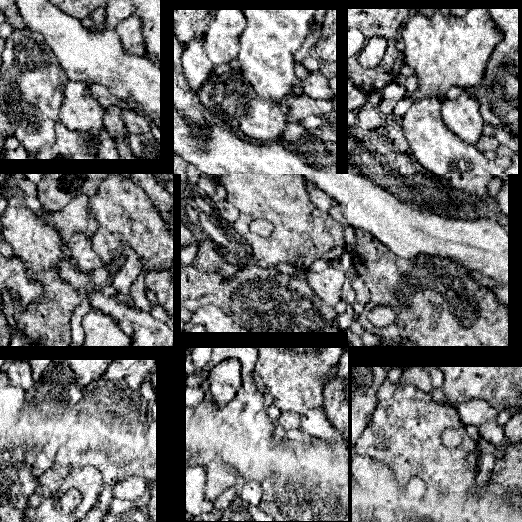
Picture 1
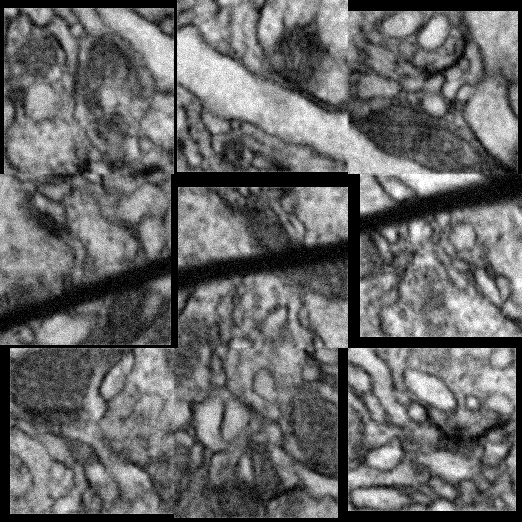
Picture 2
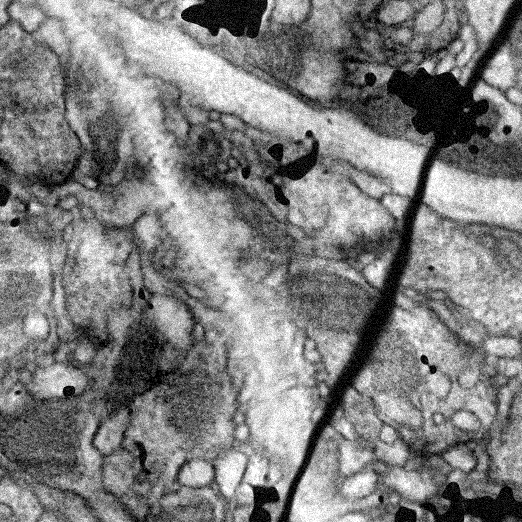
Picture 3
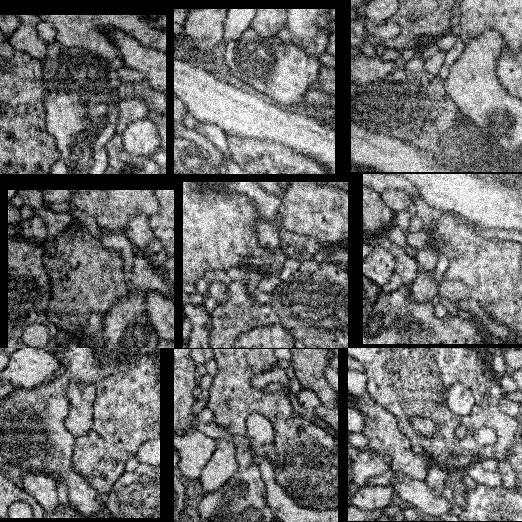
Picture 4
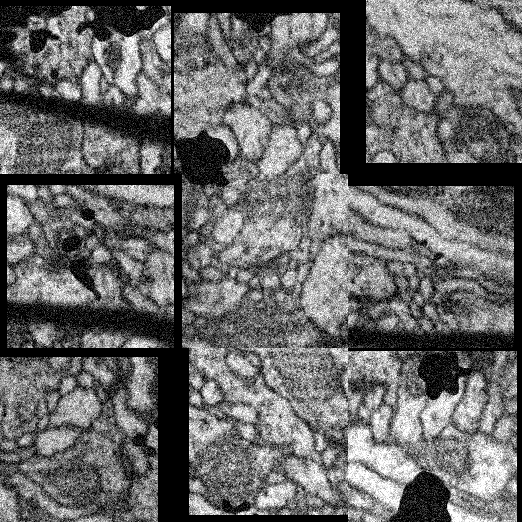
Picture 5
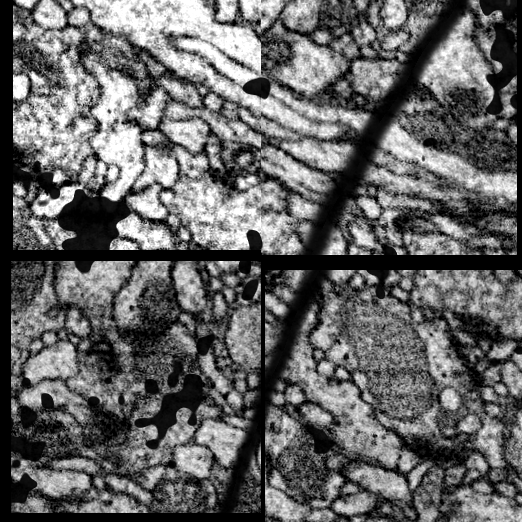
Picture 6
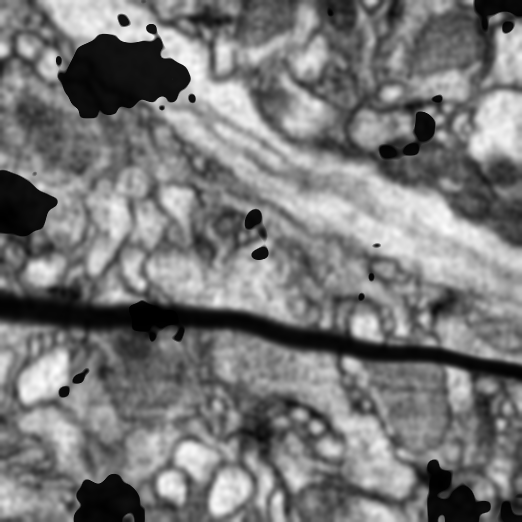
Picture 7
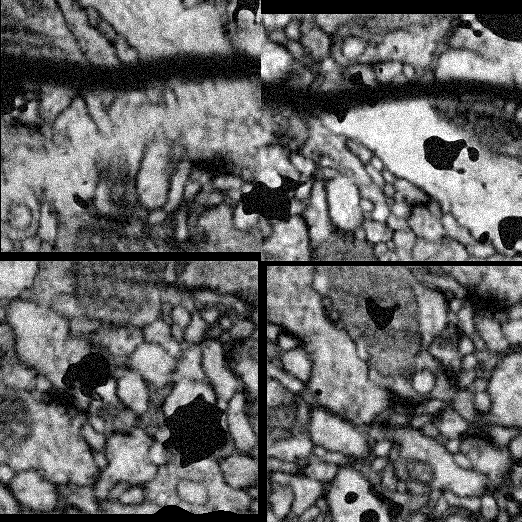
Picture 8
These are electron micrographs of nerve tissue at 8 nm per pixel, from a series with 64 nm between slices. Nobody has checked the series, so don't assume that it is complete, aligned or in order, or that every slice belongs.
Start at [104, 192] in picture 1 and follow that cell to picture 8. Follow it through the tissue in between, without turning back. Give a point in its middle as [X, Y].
[249, 129]

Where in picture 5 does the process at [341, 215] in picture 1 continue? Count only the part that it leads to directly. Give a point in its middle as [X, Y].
[406, 270]

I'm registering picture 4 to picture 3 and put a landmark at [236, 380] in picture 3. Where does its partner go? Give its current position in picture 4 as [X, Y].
[199, 365]

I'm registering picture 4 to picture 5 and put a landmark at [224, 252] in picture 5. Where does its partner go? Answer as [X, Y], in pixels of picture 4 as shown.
[373, 29]

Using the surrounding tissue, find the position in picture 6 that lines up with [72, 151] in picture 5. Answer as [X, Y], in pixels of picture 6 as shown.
[43, 286]

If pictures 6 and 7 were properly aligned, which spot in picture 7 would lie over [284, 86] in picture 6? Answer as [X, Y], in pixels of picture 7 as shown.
[285, 139]

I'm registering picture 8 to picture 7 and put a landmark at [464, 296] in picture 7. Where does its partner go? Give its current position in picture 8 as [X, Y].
[442, 200]

